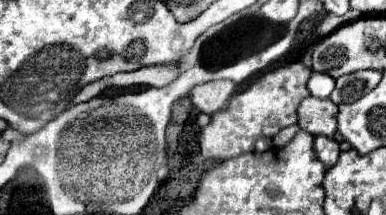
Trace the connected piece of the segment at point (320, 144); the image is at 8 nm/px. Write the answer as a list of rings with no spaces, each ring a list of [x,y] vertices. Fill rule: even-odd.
[[[315,136],[315,152],[325,168],[331,168],[339,158],[339,142],[327,136]]]

